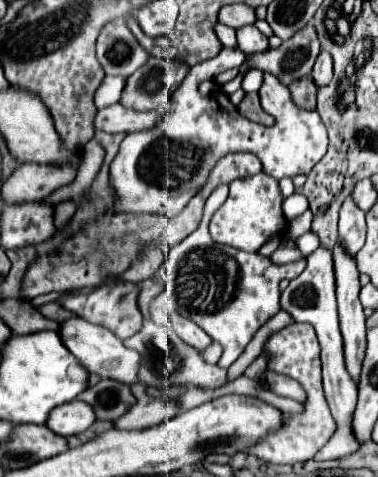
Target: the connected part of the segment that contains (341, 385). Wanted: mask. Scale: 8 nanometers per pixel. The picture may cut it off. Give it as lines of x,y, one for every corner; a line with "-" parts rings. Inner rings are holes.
319,247
307,257
305,271
289,283
289,287
281,293
281,309
285,309
297,323
311,323
317,331
319,345
321,345
321,361
323,361
323,387
325,397
331,407
331,413
337,421
337,431
333,439
315,455
315,461
329,461
339,459
355,453
361,443
353,437
353,431
349,427
351,413
357,403
357,385
353,383
351,375
345,369
343,361
343,337
339,331
339,317
337,317
337,299
335,299
335,273
333,273
333,257
331,249

